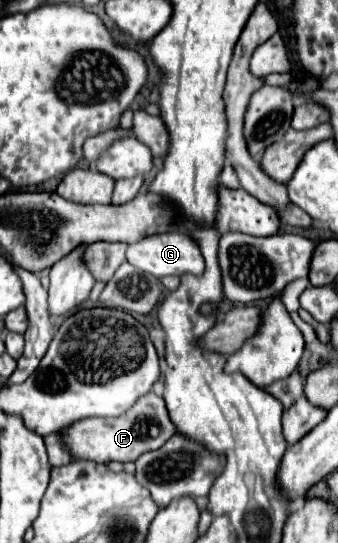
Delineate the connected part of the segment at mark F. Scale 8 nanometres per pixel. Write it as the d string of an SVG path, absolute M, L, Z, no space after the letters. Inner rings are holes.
M150 392L148 396L142 396L124 416L104 420L104 418L92 418L92 420L80 420L76 428L68 428L64 436L68 436L68 448L72 448L72 456L92 462L128 462L136 460L140 454L156 450L164 446L172 436L176 434L176 426L168 418L166 404L160 396ZM152 426L156 426L156 432L152 432Z

